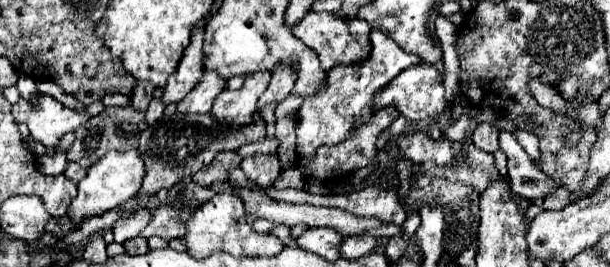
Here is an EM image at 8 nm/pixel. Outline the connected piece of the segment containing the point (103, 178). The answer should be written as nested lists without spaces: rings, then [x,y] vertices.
[[[138,149],[108,151],[108,155],[104,155],[104,159],[94,163],[88,169],[88,175],[78,183],[78,195],[76,195],[76,199],[72,199],[72,203],[66,211],[66,217],[78,227],[88,217],[104,215],[112,209],[118,209],[128,199],[132,199],[136,195],[136,191],[140,191],[142,179],[144,179],[144,161],[140,159]]]

